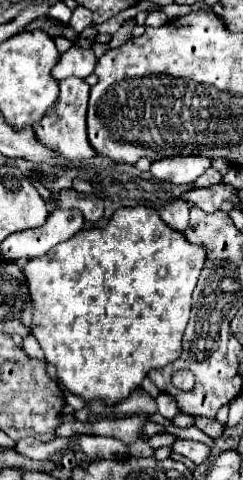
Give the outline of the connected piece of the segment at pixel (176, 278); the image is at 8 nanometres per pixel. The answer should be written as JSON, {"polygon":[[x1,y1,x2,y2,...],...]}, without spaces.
{"polygon":[[138,206,138,208,118,208,110,222,104,228,90,228,78,232,78,236,72,236,70,240,56,244,44,258,40,256,38,260,28,260,24,266,24,274,28,280,30,288,30,298,34,300,34,320,32,320,32,336,38,340,42,346,46,360,52,362,58,370,58,380,76,396,82,396,84,400,92,398,102,398,108,404,116,404,124,400,134,388,140,386,144,380,146,372,152,368,162,368,170,362,174,362,182,354,182,336,188,324,190,308,192,308,192,292,196,288,196,282,200,278,200,272,206,266,206,248,202,244,190,244,188,238,170,228,154,208,148,206]]}

